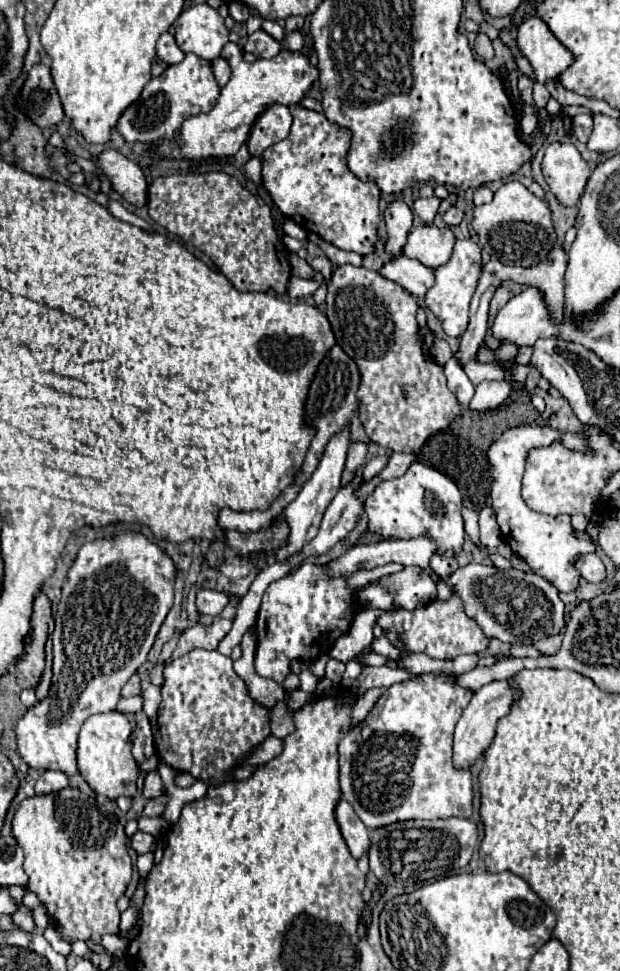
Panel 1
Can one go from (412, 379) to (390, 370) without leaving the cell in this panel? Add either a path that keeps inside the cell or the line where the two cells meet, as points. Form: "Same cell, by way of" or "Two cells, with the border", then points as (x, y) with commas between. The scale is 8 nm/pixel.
Same cell, by way of (400, 381)

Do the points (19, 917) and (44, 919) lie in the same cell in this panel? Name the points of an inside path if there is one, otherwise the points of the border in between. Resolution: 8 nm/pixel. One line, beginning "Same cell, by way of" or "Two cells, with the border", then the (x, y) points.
Two cells, with the border (32, 908), (31, 915), (34, 919), (35, 924), (34, 932)

